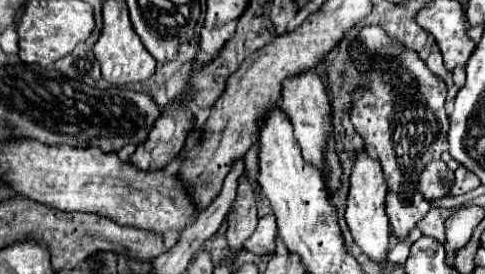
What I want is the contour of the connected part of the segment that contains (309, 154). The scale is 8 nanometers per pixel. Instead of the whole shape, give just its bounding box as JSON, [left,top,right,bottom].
[280,71,340,193]

